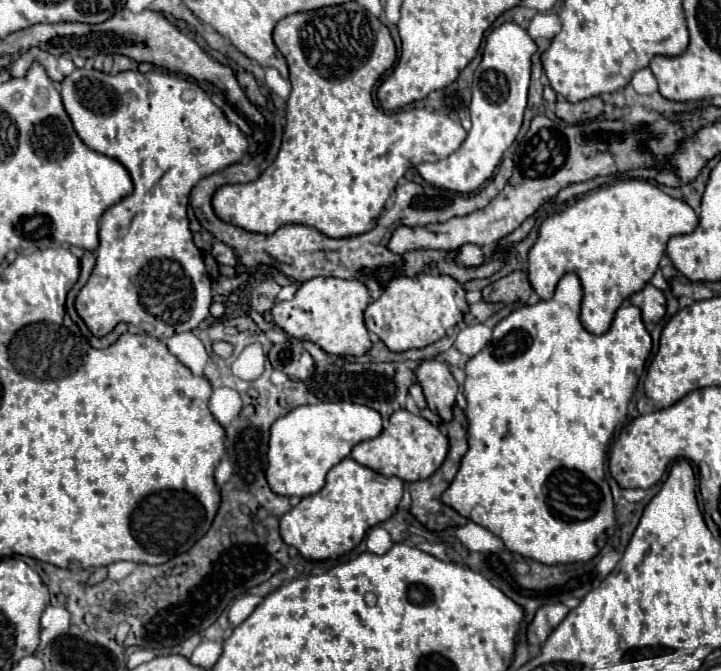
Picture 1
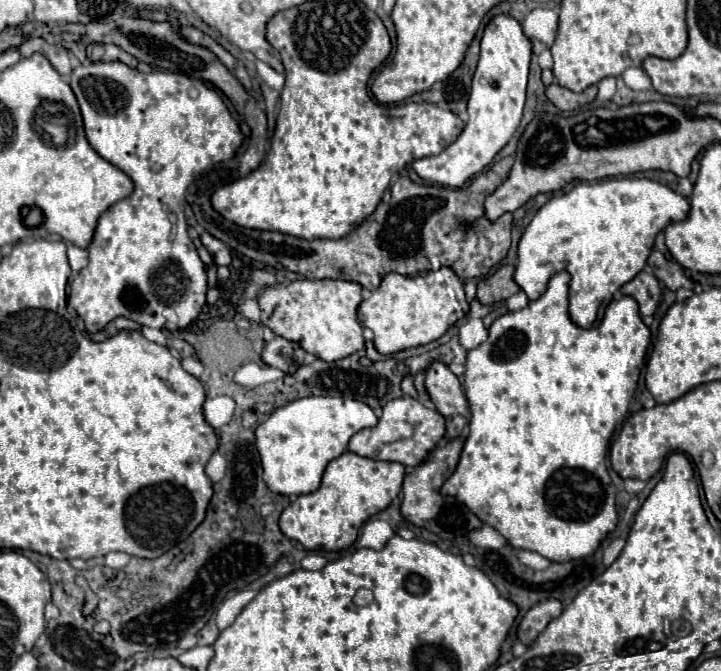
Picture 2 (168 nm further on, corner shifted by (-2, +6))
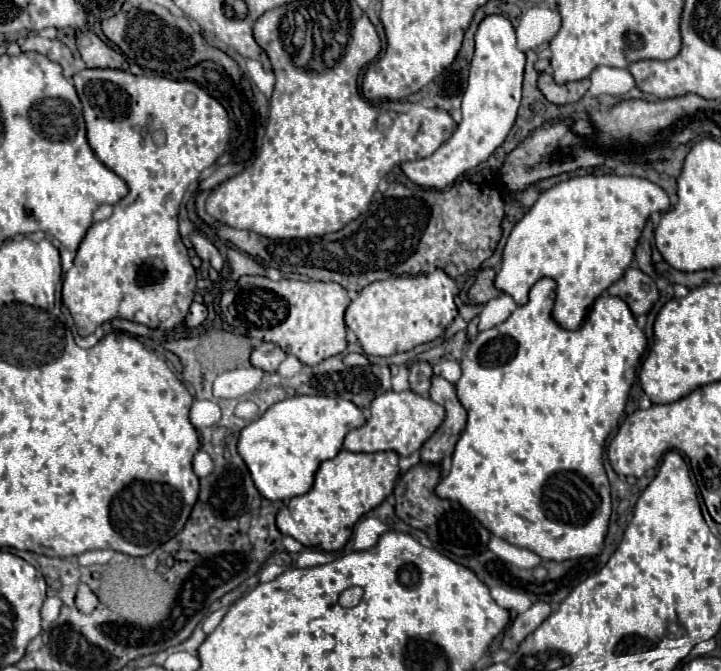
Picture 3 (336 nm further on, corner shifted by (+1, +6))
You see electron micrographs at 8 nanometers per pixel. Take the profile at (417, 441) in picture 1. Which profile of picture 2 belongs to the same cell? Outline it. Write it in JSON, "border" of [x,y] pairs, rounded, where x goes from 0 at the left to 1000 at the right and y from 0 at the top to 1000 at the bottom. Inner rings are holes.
{"border":[[[556,590],[553,596],[540,596],[531,605],[531,617],[523,635],[506,638],[484,656],[484,671],[515,686],[542,686],[556,689],[559,694],[578,694],[592,686],[595,674],[606,665],[614,647],[617,623],[606,611],[589,608],[578,593]]]}

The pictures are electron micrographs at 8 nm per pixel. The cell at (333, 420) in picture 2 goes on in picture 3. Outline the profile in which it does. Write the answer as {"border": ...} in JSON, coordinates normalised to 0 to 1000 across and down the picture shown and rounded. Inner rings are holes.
{"border":[[[408,590],[383,599],[358,626],[347,629],[333,644],[330,674],[344,692],[347,709],[366,742],[402,745],[433,727],[441,694],[472,674],[477,650],[485,641],[505,632],[505,614],[483,596],[455,590]]]}

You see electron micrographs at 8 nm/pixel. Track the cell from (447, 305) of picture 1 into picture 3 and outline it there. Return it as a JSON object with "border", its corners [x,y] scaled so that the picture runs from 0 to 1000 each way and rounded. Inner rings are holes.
{"border":[[[616,402],[571,414],[549,411],[508,426],[483,456],[477,477],[483,492],[497,501],[510,531],[544,531],[613,501],[619,486],[635,471],[630,453],[635,435],[632,420]]]}

